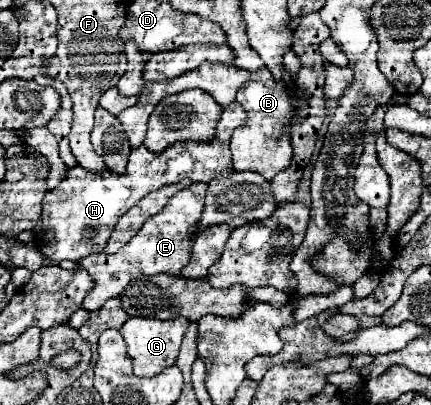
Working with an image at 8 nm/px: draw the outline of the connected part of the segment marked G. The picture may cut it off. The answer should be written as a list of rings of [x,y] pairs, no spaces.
[[[179,316],[173,320],[155,320],[155,318],[129,318],[121,326],[121,336],[125,338],[127,344],[127,354],[133,358],[133,370],[135,376],[139,378],[151,378],[157,376],[161,370],[169,368],[175,364],[179,346],[183,342],[183,336],[187,332],[189,320]]]

